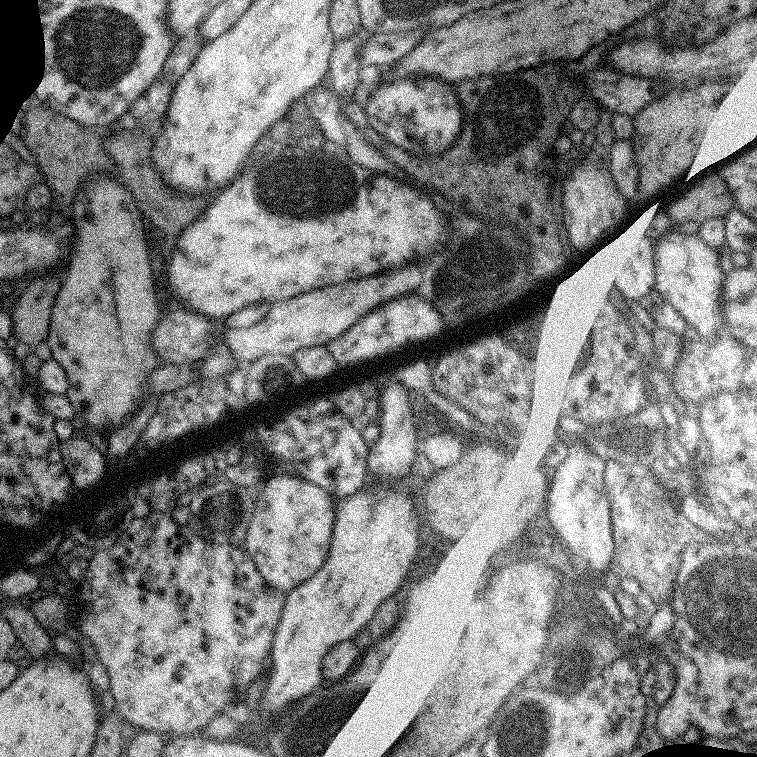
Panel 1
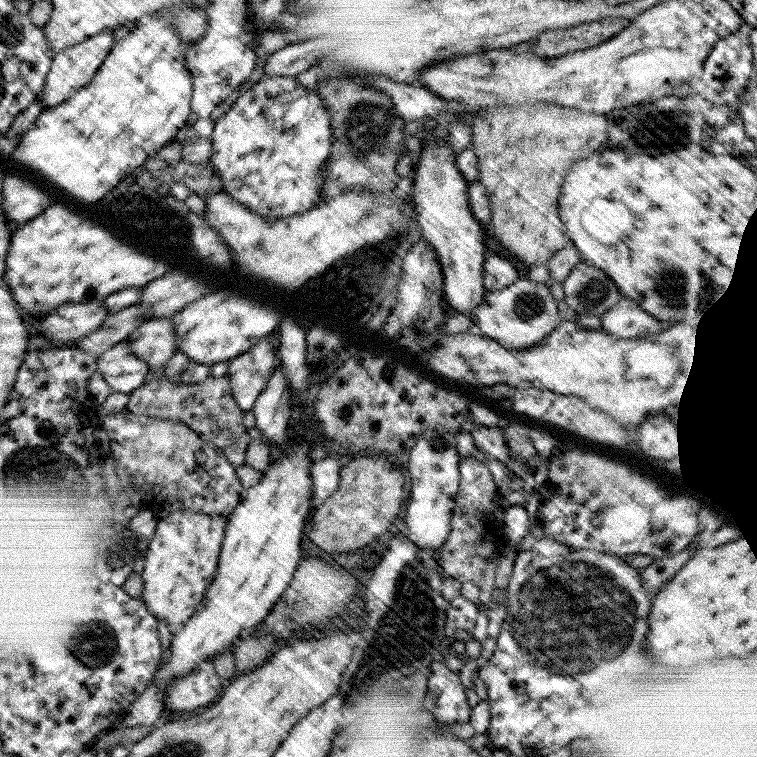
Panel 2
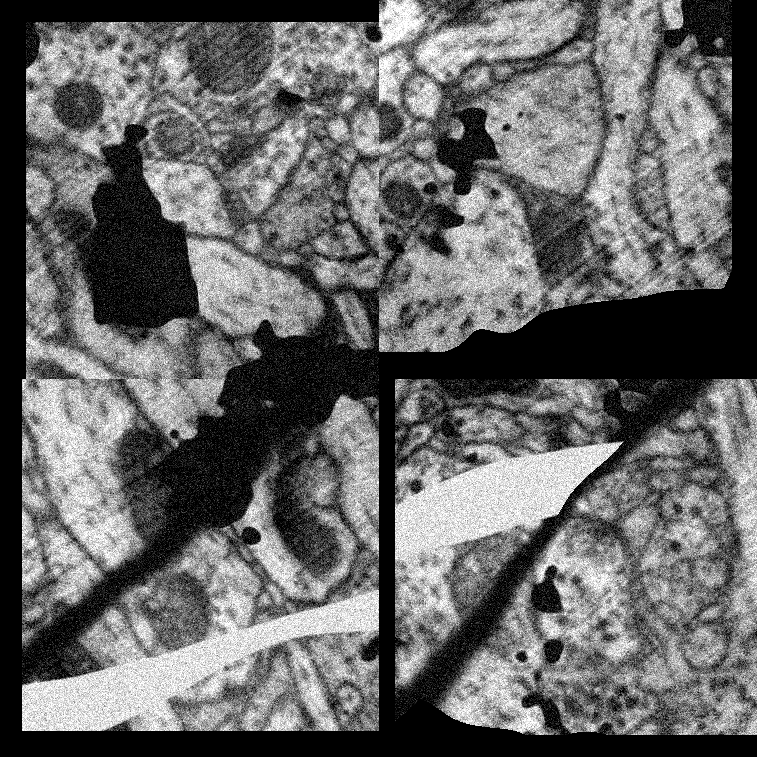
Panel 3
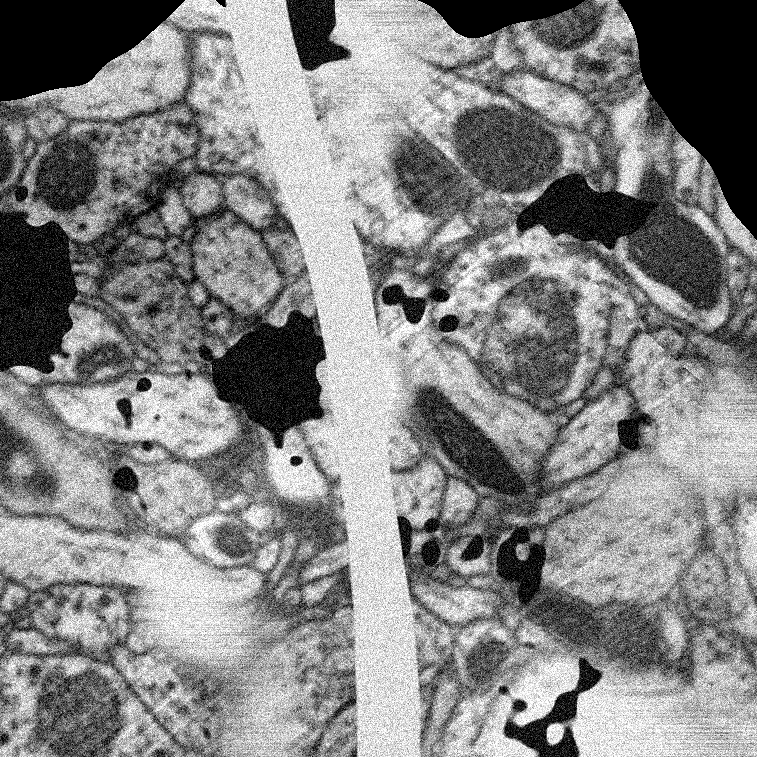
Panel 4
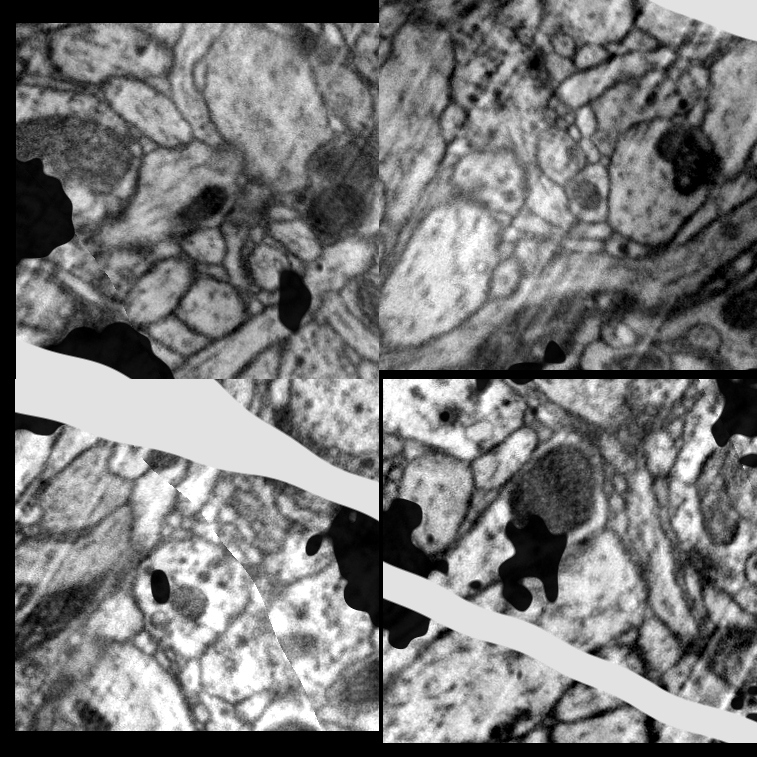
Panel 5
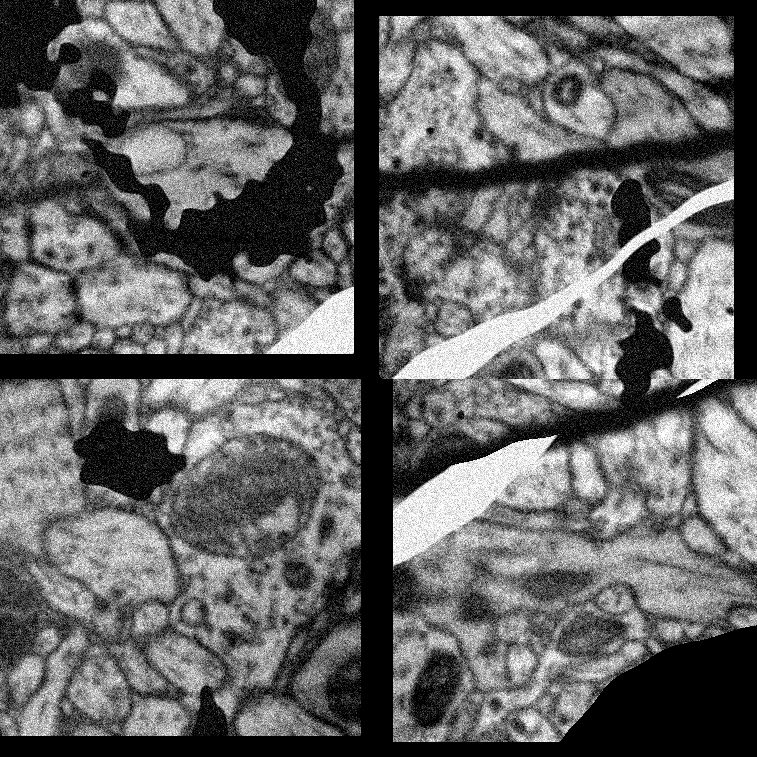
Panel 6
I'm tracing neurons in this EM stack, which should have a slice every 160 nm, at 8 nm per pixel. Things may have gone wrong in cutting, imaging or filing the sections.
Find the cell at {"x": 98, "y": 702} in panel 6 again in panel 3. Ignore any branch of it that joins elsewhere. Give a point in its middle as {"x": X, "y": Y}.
{"x": 423, "y": 96}

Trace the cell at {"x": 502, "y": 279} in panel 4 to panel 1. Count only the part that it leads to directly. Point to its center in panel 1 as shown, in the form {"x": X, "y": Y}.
{"x": 418, "y": 116}

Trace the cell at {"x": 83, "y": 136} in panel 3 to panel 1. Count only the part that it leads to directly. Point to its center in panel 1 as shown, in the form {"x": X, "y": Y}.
{"x": 164, "y": 609}

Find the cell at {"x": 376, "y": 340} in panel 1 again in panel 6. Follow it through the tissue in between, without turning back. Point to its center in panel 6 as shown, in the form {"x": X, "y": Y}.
{"x": 129, "y": 290}

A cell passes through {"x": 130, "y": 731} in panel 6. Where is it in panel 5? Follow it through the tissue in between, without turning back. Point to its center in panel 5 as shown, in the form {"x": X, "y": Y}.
{"x": 211, "y": 308}

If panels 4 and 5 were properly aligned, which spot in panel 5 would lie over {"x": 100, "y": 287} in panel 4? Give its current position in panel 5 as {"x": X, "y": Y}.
{"x": 605, "y": 133}

